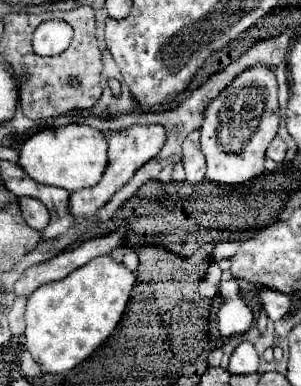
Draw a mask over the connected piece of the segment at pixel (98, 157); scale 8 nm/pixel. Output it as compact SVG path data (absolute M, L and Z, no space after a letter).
M68 124L58 128L46 128L30 136L20 150L18 164L28 178L40 184L58 186L68 192L76 192L88 186L96 186L100 182L108 160L106 148L108 144L104 140L104 134L98 132L96 128L84 124Z

